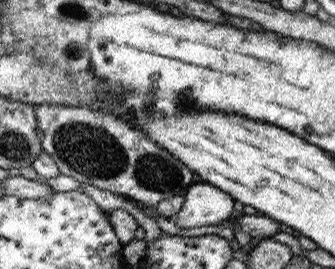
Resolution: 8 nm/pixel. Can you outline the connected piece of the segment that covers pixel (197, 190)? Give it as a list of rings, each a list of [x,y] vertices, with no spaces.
[[[204,181],[190,184],[183,199],[180,210],[171,218],[180,229],[216,225],[235,211],[228,194]]]

